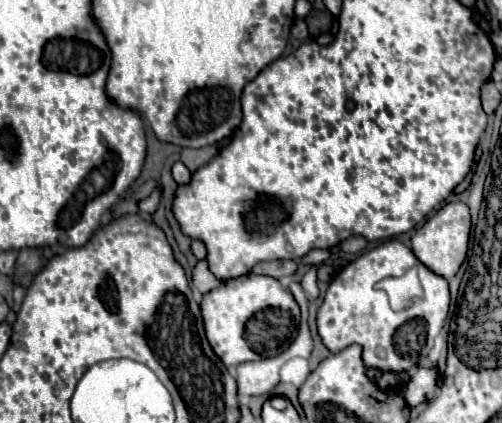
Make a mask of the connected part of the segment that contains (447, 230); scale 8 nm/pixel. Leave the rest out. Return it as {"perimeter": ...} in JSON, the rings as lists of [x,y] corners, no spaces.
{"perimeter":[[[450,202],[444,208],[440,208],[432,218],[428,218],[422,228],[416,230],[416,234],[412,236],[412,252],[432,272],[450,280],[466,258],[468,240],[470,240],[470,210],[464,202]]]}

